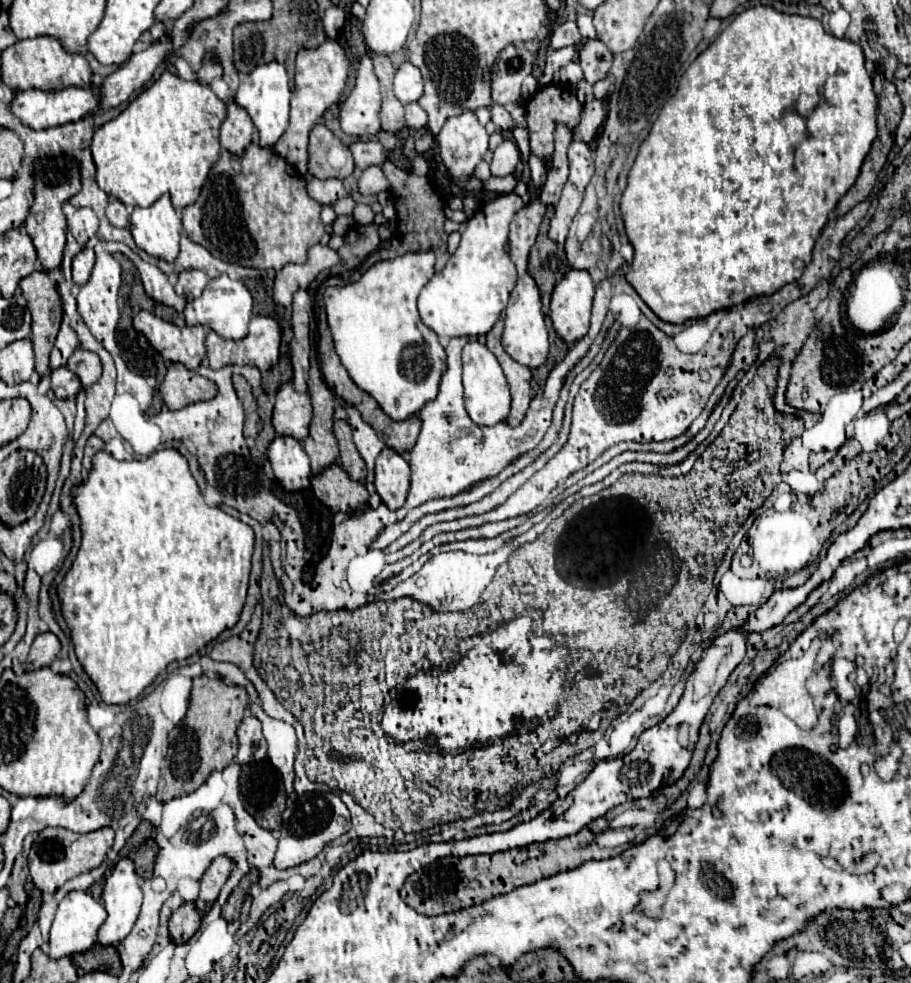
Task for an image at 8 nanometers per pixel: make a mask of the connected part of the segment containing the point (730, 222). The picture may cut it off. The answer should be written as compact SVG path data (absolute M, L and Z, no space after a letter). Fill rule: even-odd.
M763 5L749 7L743 13L739 13L731 21L731 25L683 73L677 93L661 109L657 121L651 127L649 137L643 141L639 155L629 171L627 189L621 197L621 213L627 237L635 249L635 259L627 273L627 281L661 321L675 325L683 325L691 319L705 319L711 313L729 309L735 303L745 301L753 295L771 295L783 285L793 283L797 277L801 277L803 269L811 261L811 249L817 237L821 235L829 213L835 209L837 201L849 191L849 187L853 187L853 183L857 181L863 159L867 157L869 147L877 137L875 111L877 97L873 93L871 77L865 71L863 49L857 43L837 39L825 33L821 21L813 17L785 15ZM801 93L807 93L807 97L817 97L807 99L807 111L799 111L797 103Z

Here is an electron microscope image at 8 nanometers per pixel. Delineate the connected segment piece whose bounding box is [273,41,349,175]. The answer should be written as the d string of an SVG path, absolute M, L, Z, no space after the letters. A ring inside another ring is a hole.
M325 41L321 47L309 51L303 49L297 55L297 67L295 67L295 89L291 97L291 119L289 129L285 135L277 141L273 147L287 163L297 167L301 175L307 173L307 143L309 143L309 131L311 127L323 117L325 109L329 109L333 103L340 99L341 91L344 91L347 81L347 69L349 61L345 57L343 47L337 41Z

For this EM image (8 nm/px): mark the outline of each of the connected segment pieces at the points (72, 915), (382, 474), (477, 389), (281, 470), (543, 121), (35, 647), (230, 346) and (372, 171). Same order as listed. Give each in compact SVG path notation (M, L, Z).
M71 891L65 895L65 899L59 903L57 915L51 925L49 933L49 957L61 959L75 953L85 953L91 949L91 945L97 939L97 929L103 925L107 913L101 903L97 903L89 893L85 891Z
M385 447L375 461L375 489L389 509L397 511L405 505L409 477L409 463L399 453Z
M469 341L463 347L463 387L465 387L465 407L473 423L481 427L491 427L507 419L511 409L511 394L505 375L497 357L479 341Z
M275 437L269 445L269 463L287 493L311 487L309 457L293 437Z
M547 85L527 103L527 127L531 151L539 159L549 159L553 151L553 133L557 123L573 129L579 123L581 103L569 87Z
M51 631L39 633L35 637L35 641L33 641L33 645L31 645L29 663L35 669L47 667L47 665L51 665L57 659L57 653L59 653L59 639Z
M253 317L249 327L251 327L249 335L239 341L225 341L215 331L209 331L205 343L211 369L223 369L225 365L251 365L257 367L261 373L267 373L275 365L275 361L279 359L279 343L281 343L279 325L271 317Z
M367 167L359 177L359 193L377 195L381 191L391 191L391 185L389 185L385 173L379 167Z

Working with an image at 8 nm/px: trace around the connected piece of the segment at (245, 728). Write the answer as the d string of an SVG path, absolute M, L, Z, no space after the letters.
M249 715L241 721L241 725L237 727L237 737L239 737L237 759L241 765L263 761L267 757L267 743L261 733L261 723L255 717Z

